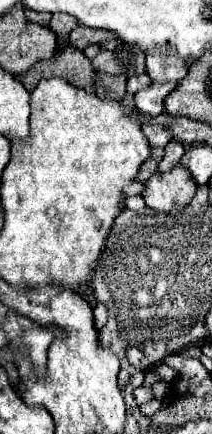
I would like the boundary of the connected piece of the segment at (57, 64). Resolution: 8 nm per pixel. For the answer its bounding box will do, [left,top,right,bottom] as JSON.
[16,47,94,91]

